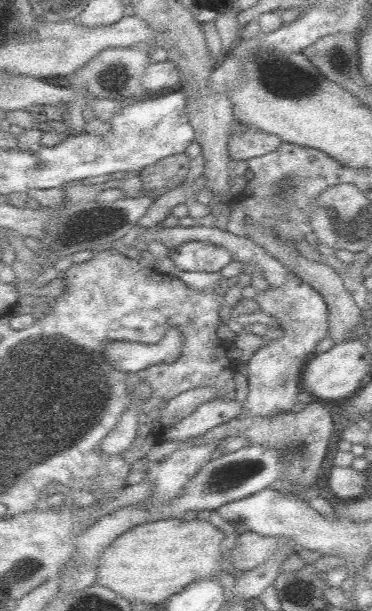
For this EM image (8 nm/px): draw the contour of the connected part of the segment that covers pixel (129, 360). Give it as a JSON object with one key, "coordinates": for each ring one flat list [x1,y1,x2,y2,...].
{"coordinates":[[170,328,167,334,156,343,116,343,104,345,108,361,120,371,140,371,150,365,172,363,180,358,182,336,176,328]]}

